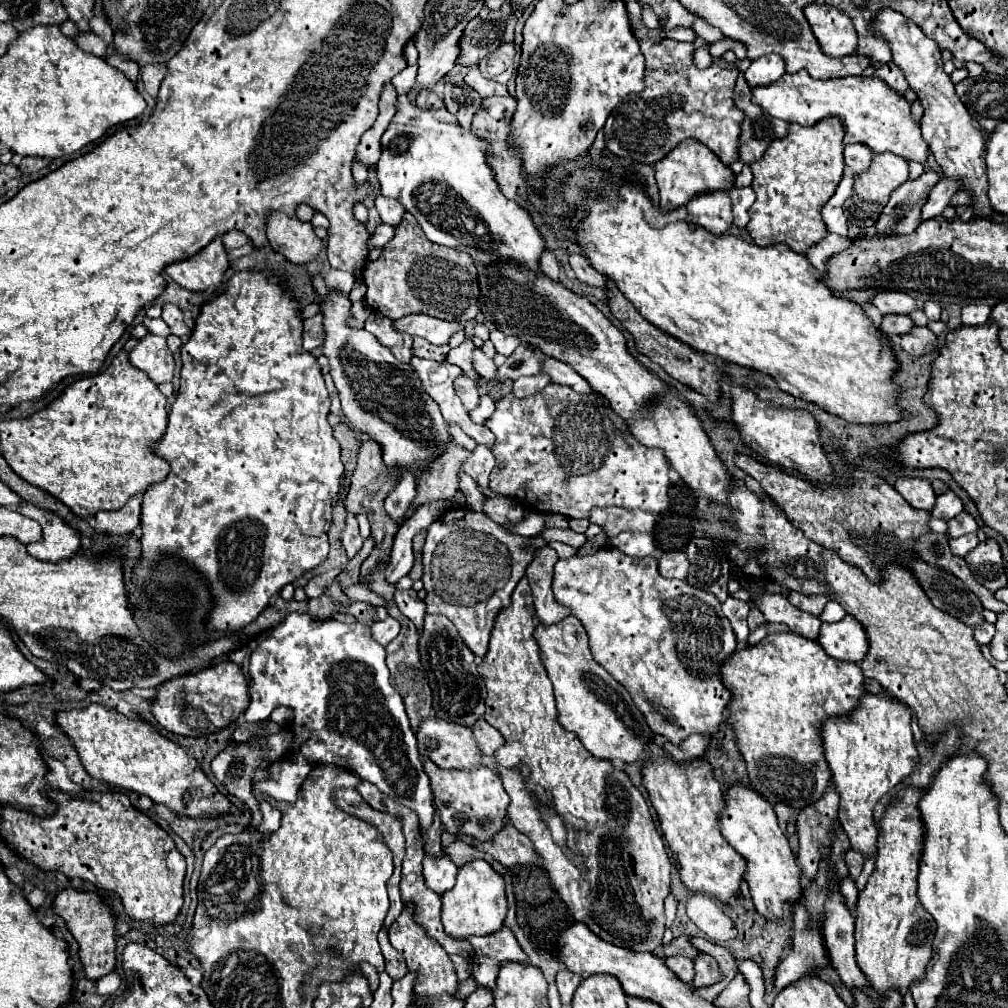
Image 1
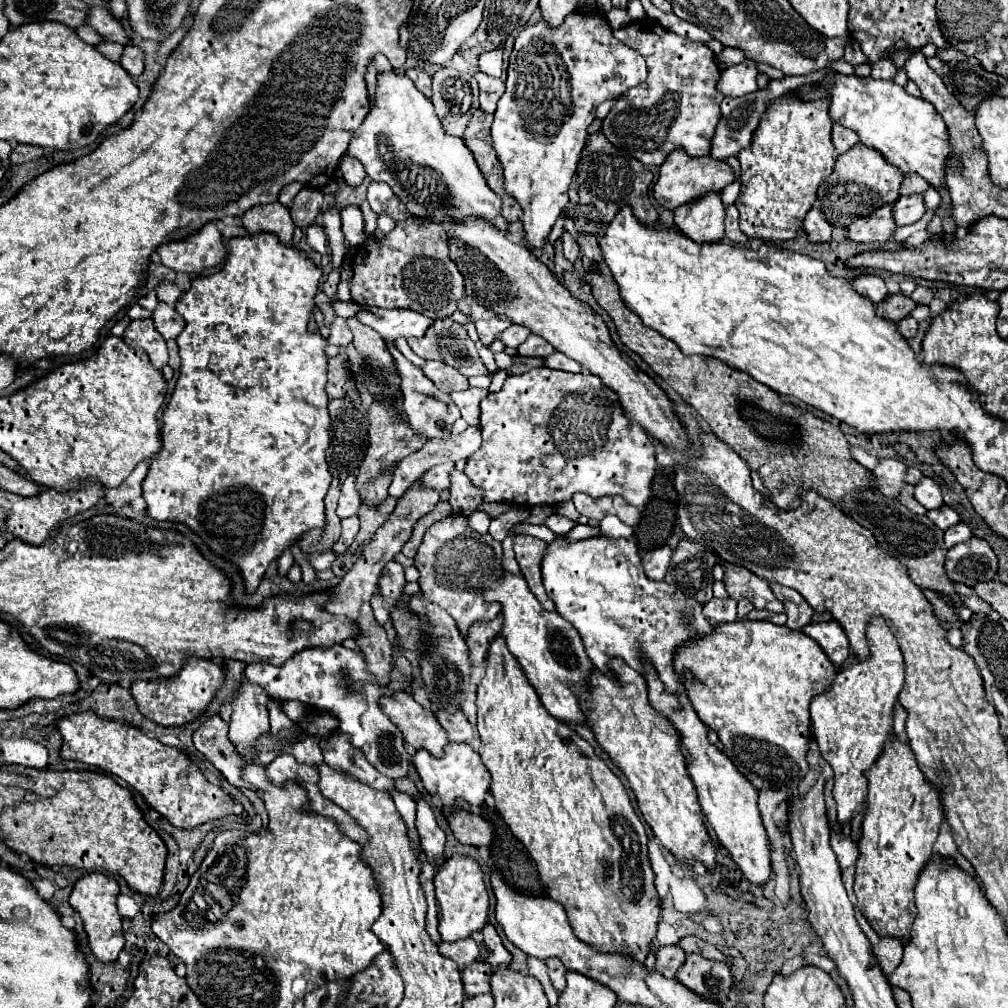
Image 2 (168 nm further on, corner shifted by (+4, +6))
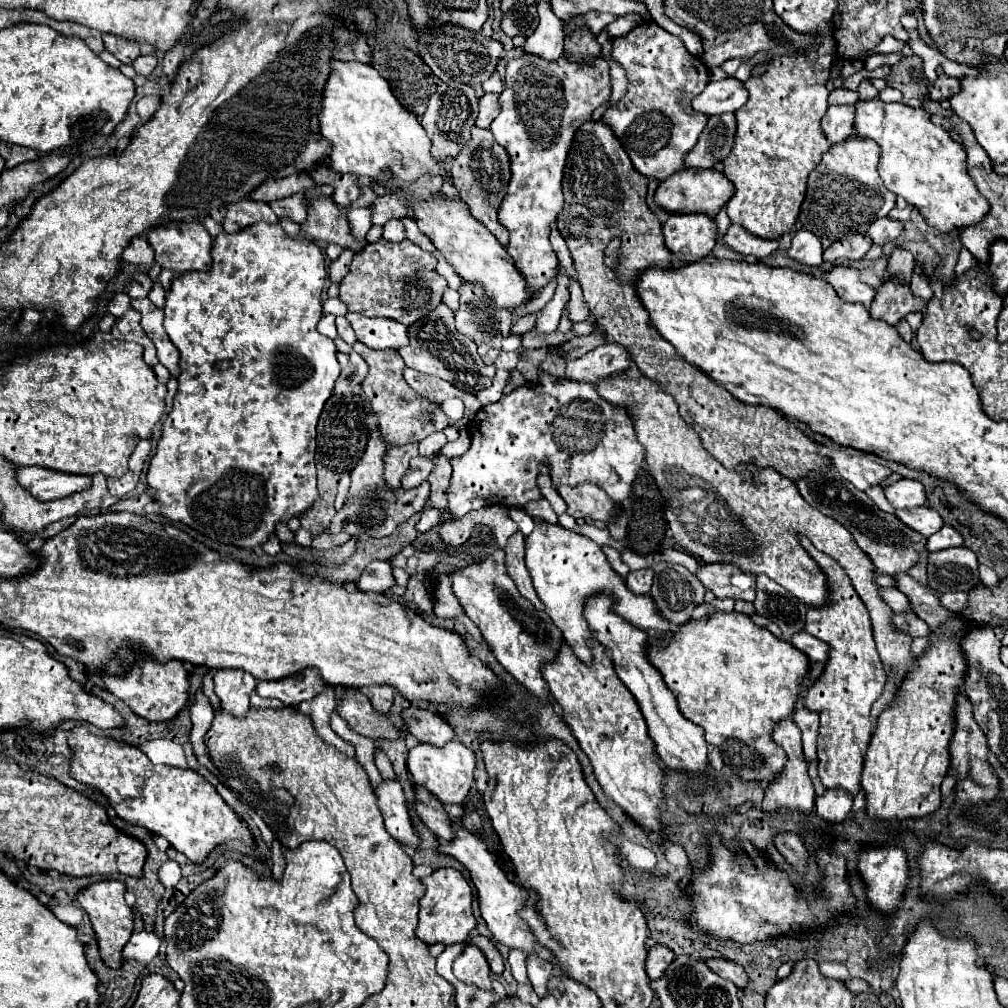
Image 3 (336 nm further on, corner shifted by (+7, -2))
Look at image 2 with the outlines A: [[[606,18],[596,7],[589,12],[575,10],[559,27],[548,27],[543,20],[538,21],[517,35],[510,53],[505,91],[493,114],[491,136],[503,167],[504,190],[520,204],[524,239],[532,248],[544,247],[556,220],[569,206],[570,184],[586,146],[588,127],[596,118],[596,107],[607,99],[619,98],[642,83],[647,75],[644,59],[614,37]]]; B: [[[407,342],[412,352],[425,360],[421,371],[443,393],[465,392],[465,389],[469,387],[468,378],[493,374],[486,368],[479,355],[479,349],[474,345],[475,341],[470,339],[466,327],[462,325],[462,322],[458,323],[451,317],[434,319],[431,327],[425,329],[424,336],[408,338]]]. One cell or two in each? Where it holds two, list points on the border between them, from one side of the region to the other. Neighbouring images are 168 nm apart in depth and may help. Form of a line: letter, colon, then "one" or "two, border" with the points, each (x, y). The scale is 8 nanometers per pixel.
A: one
B: two, border (425, 360), (442, 360), (457, 368), (467, 378)

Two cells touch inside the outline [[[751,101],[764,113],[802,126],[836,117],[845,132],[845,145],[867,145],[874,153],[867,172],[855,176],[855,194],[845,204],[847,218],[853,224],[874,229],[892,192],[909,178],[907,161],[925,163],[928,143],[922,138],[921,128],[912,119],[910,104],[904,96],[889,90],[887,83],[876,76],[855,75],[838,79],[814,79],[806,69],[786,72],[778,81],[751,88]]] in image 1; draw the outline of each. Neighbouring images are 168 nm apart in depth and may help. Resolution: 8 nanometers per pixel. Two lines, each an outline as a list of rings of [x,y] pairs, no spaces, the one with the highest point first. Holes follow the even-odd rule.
[[[802,69],[797,73],[786,72],[774,83],[753,87],[751,88],[751,94],[752,103],[759,105],[764,113],[788,121],[791,124],[812,126],[819,124],[819,121],[836,117],[844,127],[845,145],[867,145],[874,154],[889,152],[907,159],[907,161],[916,161],[923,164],[927,161],[929,146],[926,140],[922,138],[921,128],[912,119],[910,104],[904,96],[889,90],[887,83],[876,76],[855,75],[854,77],[820,80],[814,79],[806,69]]]
[[[889,152],[874,154],[872,164],[867,172],[855,176],[855,194],[852,200],[845,204],[849,221],[861,228],[865,228],[867,231],[874,229],[884,206],[888,203],[890,196],[892,196],[892,192],[895,192],[908,178],[909,165],[907,159]]]

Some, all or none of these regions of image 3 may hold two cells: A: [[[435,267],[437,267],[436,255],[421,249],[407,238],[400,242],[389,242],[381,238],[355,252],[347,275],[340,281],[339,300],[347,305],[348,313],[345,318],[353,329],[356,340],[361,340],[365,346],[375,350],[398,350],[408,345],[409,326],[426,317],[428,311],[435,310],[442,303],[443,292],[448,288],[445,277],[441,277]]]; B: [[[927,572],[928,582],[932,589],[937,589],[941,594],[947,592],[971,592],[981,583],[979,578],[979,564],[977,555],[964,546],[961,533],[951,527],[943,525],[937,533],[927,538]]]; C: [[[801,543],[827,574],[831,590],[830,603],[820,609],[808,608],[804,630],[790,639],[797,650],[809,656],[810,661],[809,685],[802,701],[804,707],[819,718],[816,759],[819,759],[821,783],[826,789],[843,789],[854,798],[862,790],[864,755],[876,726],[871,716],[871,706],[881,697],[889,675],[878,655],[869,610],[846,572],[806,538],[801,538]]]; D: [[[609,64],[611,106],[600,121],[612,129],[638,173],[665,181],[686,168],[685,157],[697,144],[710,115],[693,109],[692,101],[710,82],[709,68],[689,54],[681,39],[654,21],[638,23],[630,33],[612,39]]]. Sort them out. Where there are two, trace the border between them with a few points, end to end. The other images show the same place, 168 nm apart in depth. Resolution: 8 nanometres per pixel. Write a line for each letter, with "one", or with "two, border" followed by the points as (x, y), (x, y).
A: two, border (348, 312), (354, 311), (367, 316), (387, 317), (408, 326)
B: two, border (963, 546), (957, 545), (927, 552)
C: two, border (803, 630), (822, 639), (828, 647), (828, 658), (819, 679), (809, 683)
D: two, border (611, 57), (626, 72), (625, 76), (628, 80), (625, 93), (611, 106)

